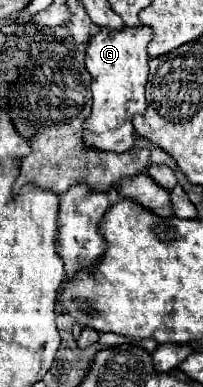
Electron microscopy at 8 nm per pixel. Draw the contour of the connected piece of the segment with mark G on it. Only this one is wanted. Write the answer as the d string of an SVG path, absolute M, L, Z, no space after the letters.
M124 26L120 32L112 32L110 28L100 28L98 34L92 36L86 48L86 70L92 76L92 114L84 122L84 142L98 150L124 152L134 146L134 114L142 114L146 110L144 88L148 82L148 52L146 46L152 40L152 28L148 26Z

